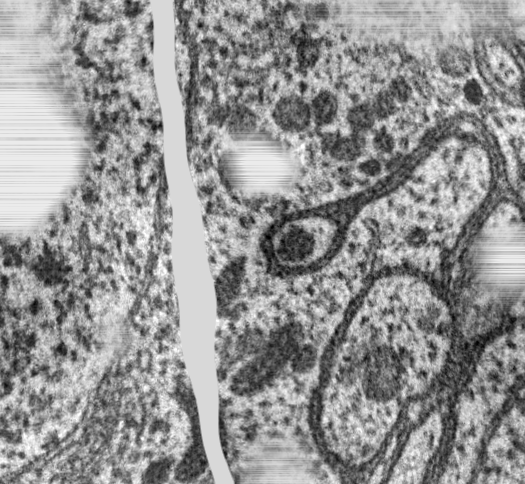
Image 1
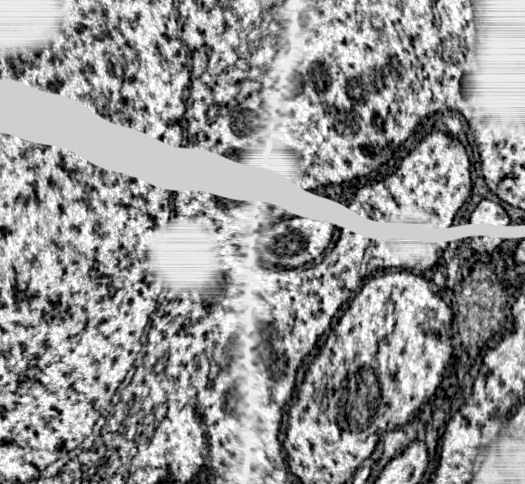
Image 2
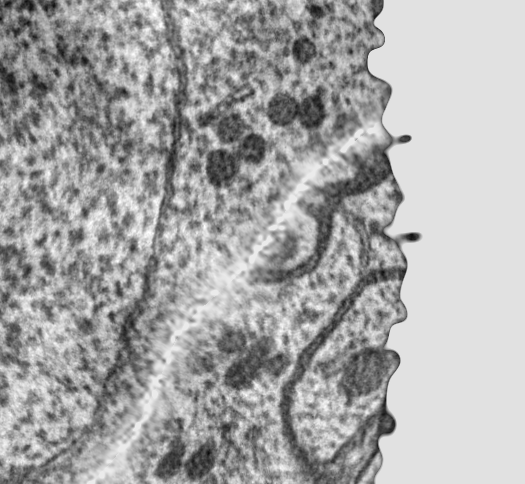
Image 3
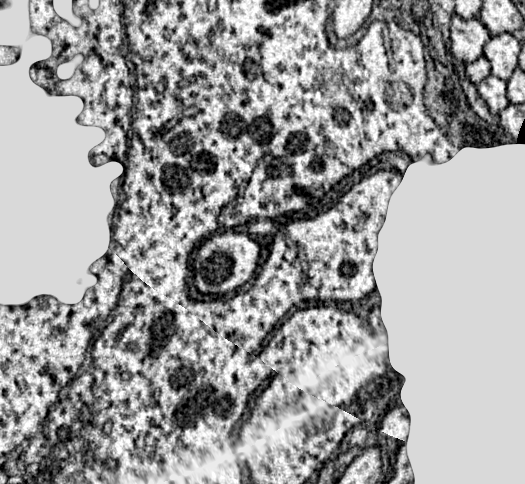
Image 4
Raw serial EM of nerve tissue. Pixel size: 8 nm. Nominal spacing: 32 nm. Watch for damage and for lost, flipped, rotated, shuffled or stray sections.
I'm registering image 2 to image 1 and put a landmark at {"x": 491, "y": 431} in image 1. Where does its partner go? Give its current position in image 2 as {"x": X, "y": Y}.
{"x": 482, "y": 463}

